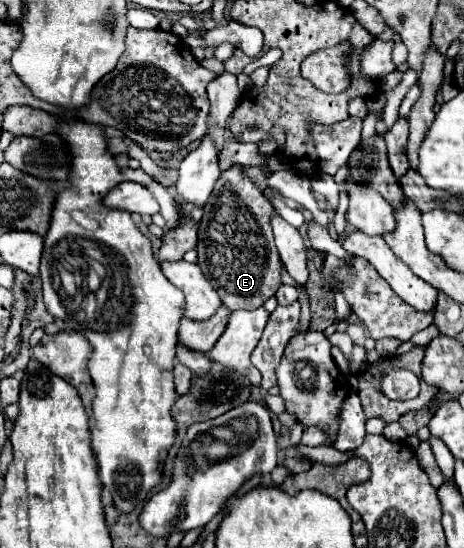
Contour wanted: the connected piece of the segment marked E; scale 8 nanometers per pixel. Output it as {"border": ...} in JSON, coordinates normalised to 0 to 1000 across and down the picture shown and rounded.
{"border":[[[502,303],[476,314],[429,409],[429,485],[476,551],[498,566],[550,566],[593,540],[606,515],[606,471],[588,442],[584,398],[597,394],[588,372],[554,347],[524,314]]]}

